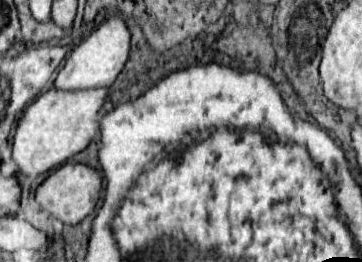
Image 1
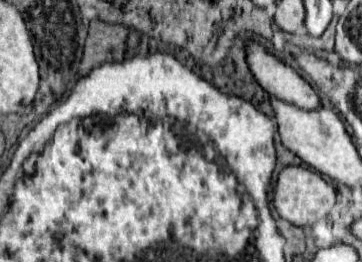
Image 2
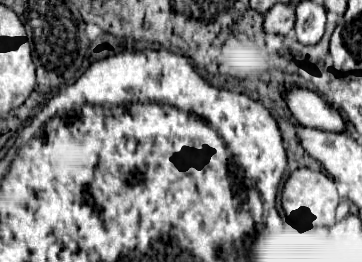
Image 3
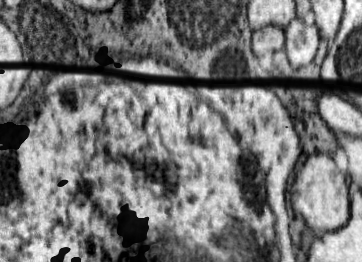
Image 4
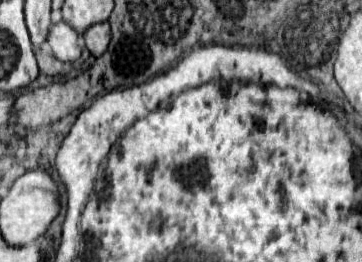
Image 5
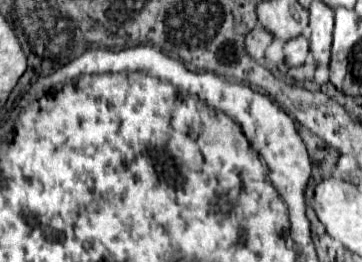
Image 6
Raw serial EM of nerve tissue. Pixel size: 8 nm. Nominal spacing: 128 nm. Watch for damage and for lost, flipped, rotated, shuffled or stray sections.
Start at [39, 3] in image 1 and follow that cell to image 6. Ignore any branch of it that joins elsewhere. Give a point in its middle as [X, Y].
[295, 50]

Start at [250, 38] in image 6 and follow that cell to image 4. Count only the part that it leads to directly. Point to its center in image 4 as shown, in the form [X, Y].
[269, 39]

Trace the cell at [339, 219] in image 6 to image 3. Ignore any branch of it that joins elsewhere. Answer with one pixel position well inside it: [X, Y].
[310, 199]

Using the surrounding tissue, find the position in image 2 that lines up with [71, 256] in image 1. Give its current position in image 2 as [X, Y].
[290, 256]

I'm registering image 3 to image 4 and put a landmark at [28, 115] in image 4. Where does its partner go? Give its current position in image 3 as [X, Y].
[27, 123]

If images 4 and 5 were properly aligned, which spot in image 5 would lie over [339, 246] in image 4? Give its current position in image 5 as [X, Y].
[23, 249]

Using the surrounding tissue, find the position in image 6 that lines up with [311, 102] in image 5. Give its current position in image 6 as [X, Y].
[50, 102]

